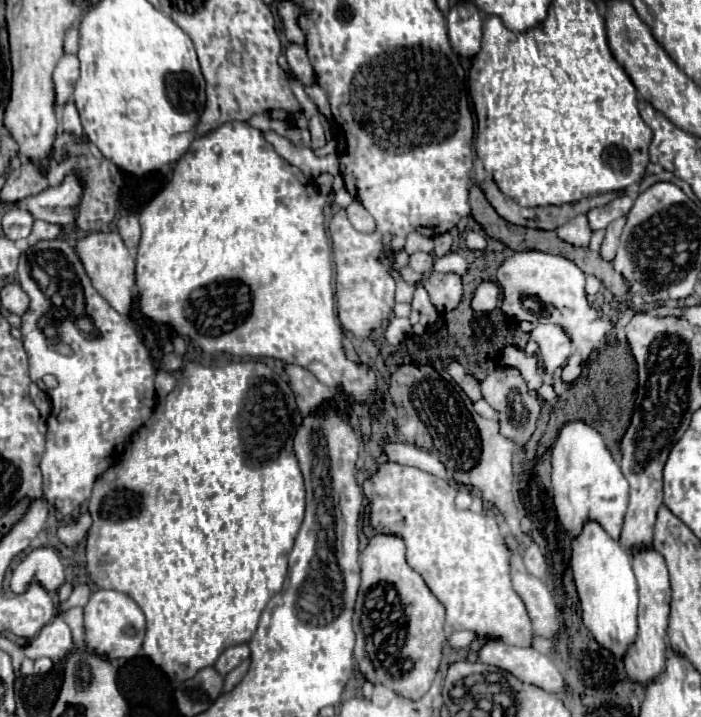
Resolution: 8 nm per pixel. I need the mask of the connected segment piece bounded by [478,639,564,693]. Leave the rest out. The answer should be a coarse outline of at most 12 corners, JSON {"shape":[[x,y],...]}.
{"shape":[[498,639],[478,659],[550,693],[564,679],[550,657]]}

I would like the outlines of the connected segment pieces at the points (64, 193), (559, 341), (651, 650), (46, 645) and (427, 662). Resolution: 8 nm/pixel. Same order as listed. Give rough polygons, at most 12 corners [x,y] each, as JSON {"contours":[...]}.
{"contours":[[[70,173],[24,203],[34,219],[76,221],[82,177]],[[538,323],[528,335],[538,345],[546,373],[558,371],[572,353],[558,325]],[[654,549],[632,555],[638,637],[628,677],[648,685],[666,669],[670,583]],[[54,619],[24,647],[30,659],[60,663],[74,639],[62,619]],[[400,537],[360,555],[354,657],[418,701],[446,641],[444,605]]]}

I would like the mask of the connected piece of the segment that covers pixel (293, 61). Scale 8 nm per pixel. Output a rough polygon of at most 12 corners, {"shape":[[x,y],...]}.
{"shape":[[290,45],[286,59],[290,71],[304,83],[314,85],[314,69],[306,49]]}

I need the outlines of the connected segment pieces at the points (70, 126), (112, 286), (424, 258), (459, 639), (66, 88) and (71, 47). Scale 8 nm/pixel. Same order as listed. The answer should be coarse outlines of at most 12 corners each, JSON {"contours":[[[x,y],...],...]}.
{"contours":[[[74,101],[62,109],[64,133],[84,137]],[[114,231],[78,239],[94,289],[124,317],[134,257]],[[418,251],[410,255],[410,267],[422,277],[434,271],[434,257]],[[458,631],[450,635],[454,649],[468,647],[476,633]],[[64,55],[54,71],[56,103],[62,107],[80,77],[76,55]],[[78,27],[68,31],[64,41],[66,53],[78,51]]]}

